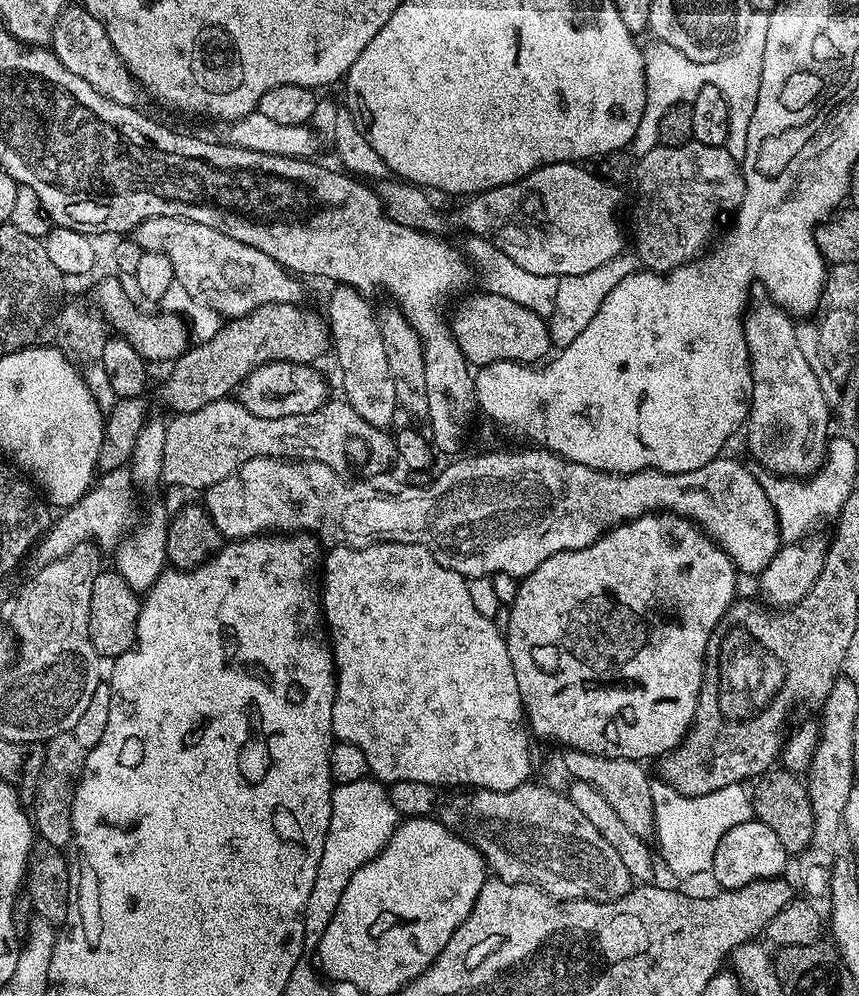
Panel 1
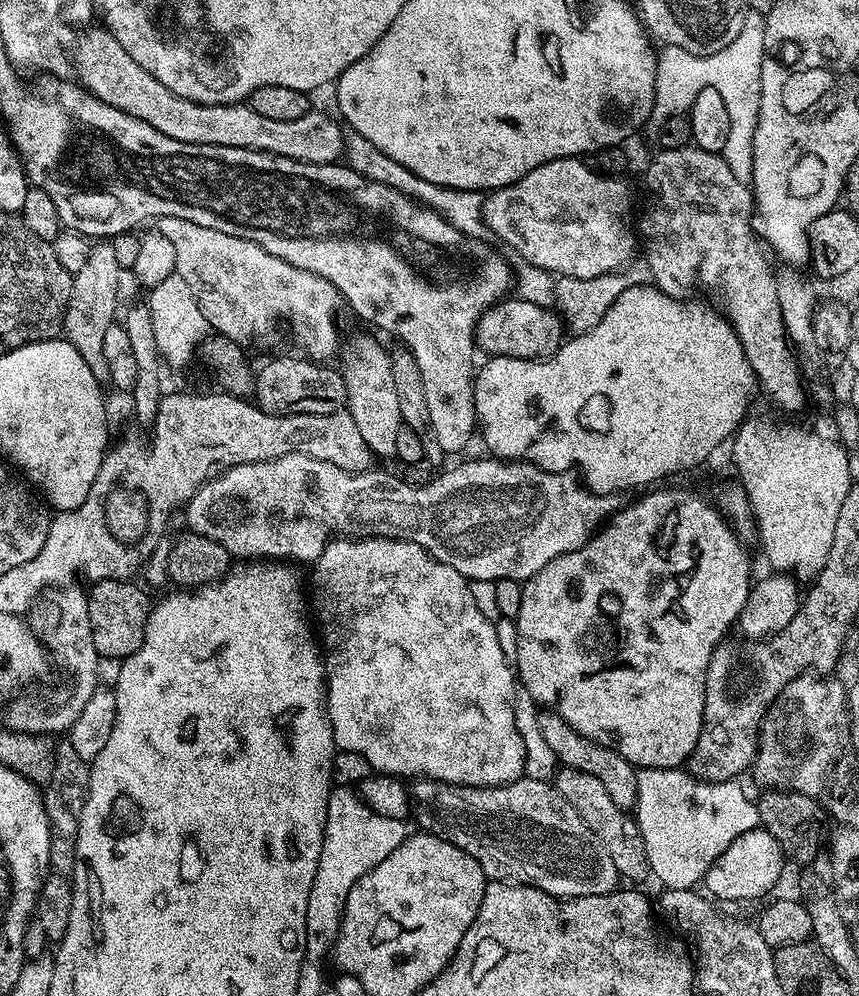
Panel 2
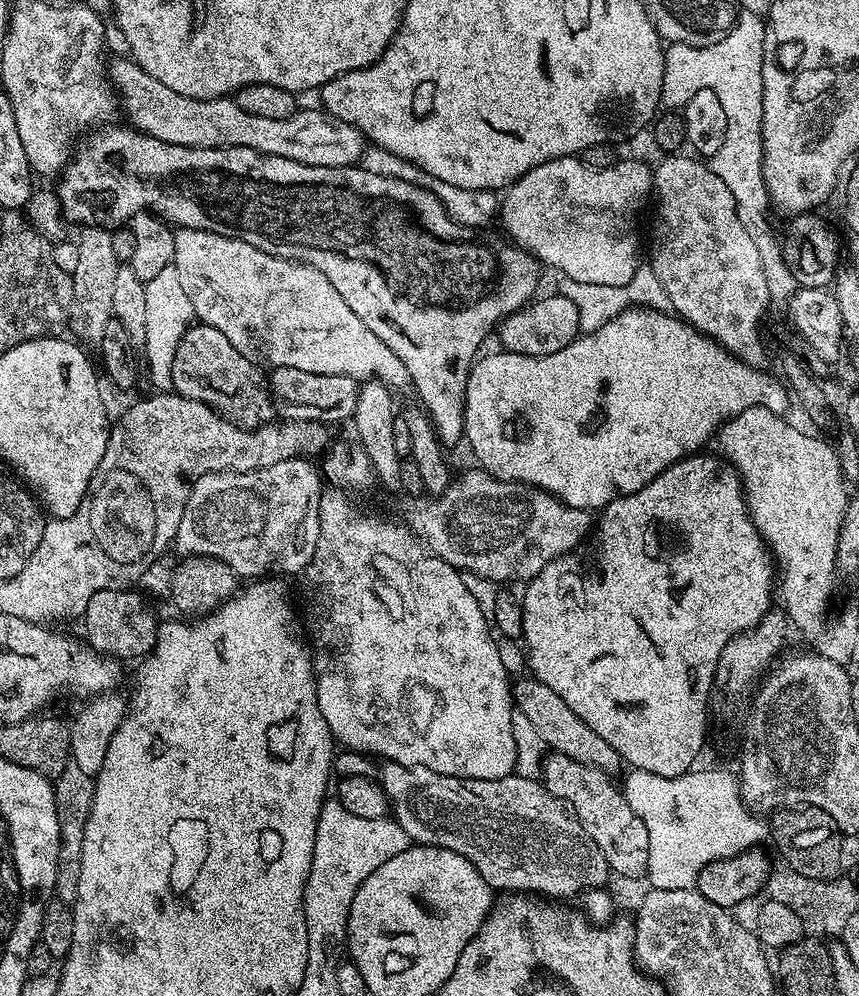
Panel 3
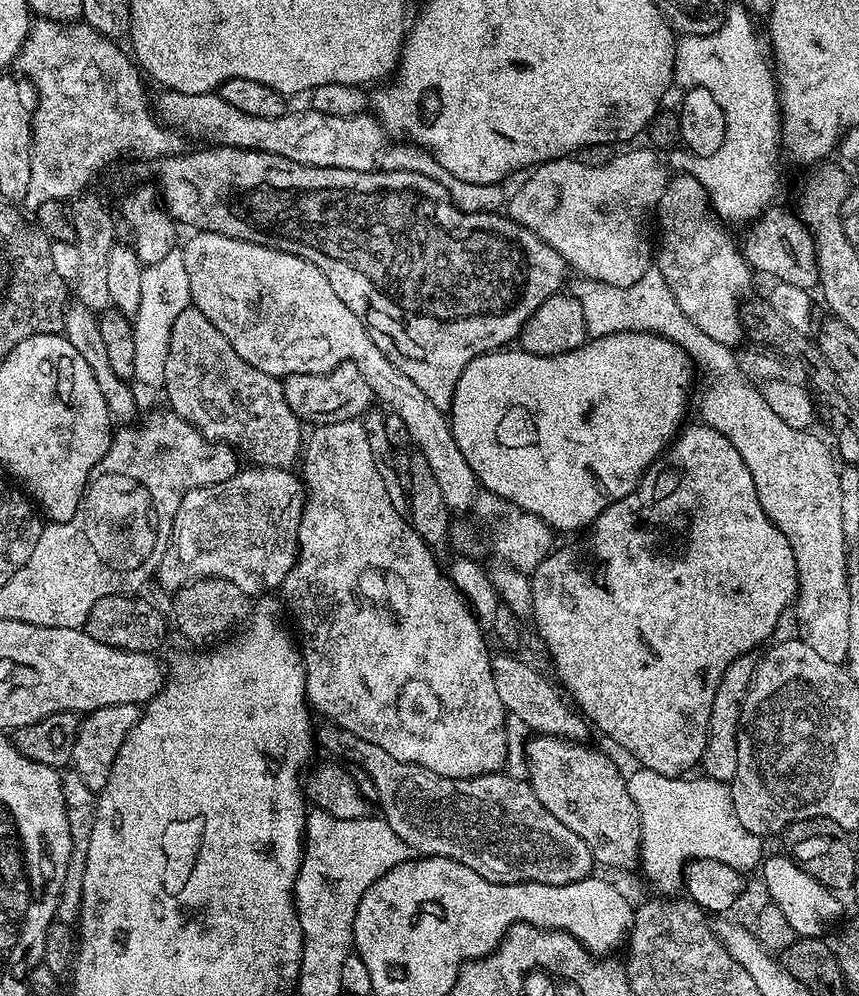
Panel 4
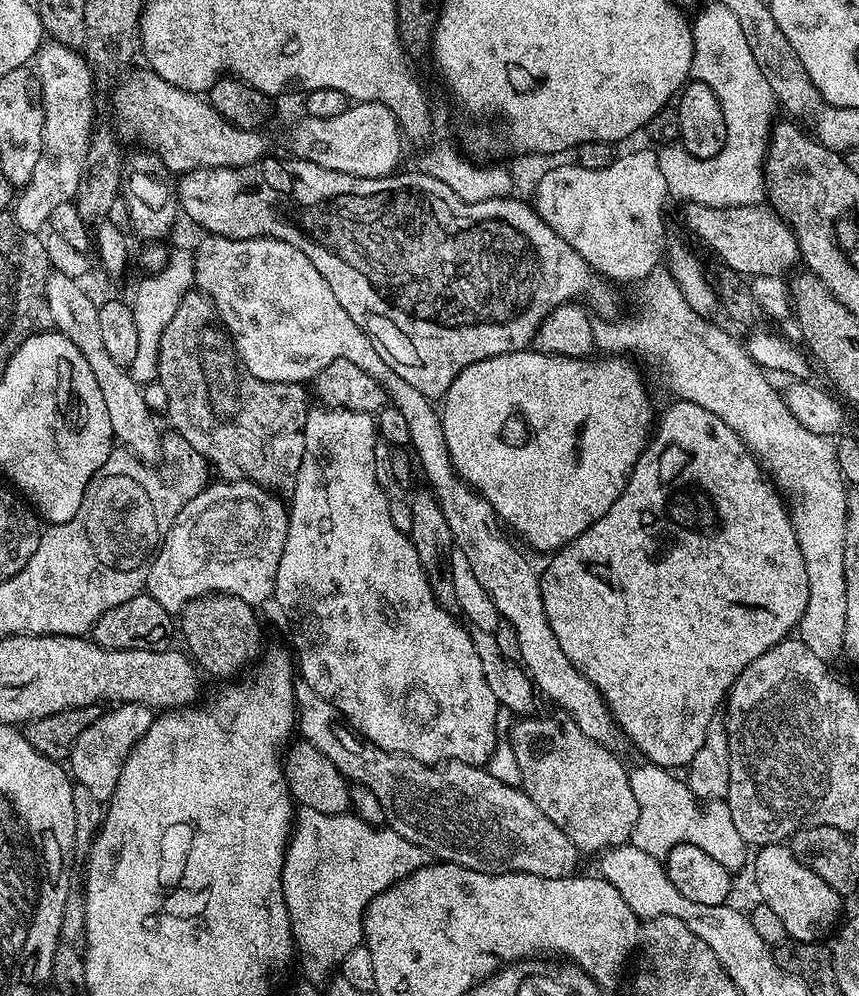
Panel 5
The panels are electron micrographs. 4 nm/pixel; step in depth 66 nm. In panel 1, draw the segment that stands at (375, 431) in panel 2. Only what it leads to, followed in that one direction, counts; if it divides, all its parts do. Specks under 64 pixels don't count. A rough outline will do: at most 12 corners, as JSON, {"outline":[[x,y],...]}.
{"outline":[[333,289],[326,319],[343,399],[375,428],[398,405],[377,309]]}

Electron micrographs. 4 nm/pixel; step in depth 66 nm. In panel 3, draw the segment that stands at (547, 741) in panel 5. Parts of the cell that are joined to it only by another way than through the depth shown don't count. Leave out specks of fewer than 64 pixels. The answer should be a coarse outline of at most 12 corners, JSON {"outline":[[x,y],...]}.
{"outline":[[552,752],[542,783],[609,869],[647,877],[650,834],[609,773]]}

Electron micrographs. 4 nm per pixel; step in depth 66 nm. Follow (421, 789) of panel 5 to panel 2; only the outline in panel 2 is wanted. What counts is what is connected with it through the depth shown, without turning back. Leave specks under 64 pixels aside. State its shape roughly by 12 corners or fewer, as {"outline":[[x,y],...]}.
{"outline":[[420,778],[414,820],[497,884],[605,896],[622,877],[555,783]]}

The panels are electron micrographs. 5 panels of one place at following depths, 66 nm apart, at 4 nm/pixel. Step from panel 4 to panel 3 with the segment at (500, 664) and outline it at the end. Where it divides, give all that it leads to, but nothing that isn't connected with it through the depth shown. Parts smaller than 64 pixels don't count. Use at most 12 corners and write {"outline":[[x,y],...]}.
{"outline":[[512,684],[515,707],[545,749],[609,774],[618,750],[594,734],[550,686]]}

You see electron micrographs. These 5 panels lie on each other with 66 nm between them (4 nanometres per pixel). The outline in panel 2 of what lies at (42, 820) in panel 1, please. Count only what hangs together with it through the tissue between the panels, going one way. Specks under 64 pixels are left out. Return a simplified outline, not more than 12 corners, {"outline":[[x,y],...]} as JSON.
{"outline":[[57,743],[43,785],[51,871],[71,877],[89,761]]}

